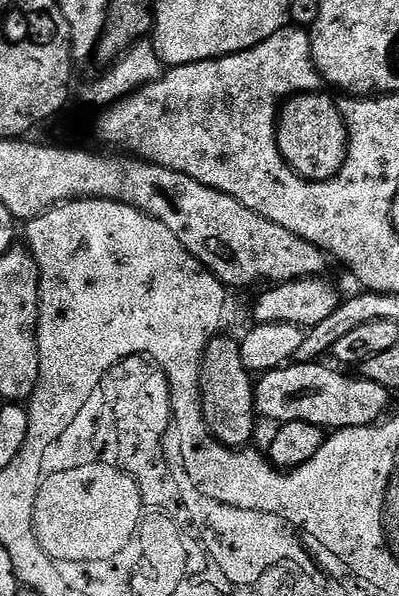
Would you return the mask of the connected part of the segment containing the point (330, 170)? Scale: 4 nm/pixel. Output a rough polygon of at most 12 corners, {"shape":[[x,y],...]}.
{"shape":[[320,91],[279,108],[281,155],[310,182],[349,158],[349,126]]}

